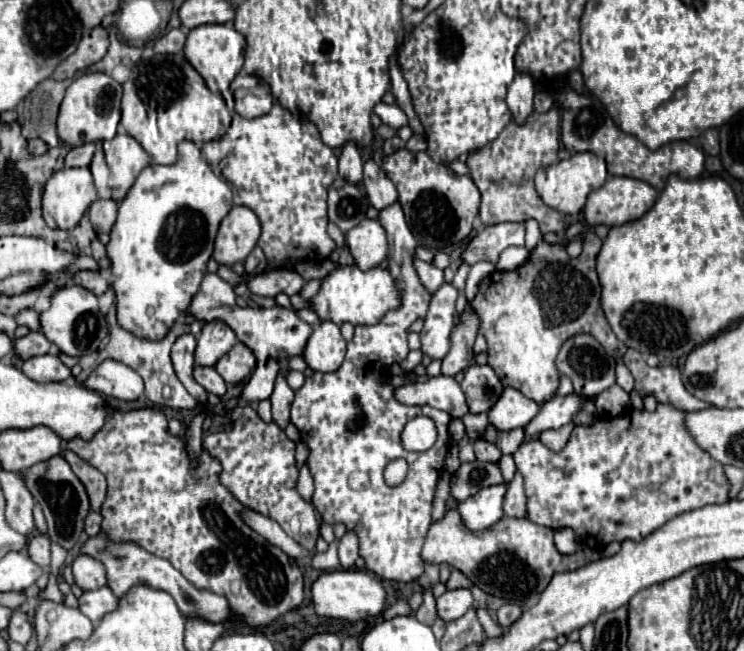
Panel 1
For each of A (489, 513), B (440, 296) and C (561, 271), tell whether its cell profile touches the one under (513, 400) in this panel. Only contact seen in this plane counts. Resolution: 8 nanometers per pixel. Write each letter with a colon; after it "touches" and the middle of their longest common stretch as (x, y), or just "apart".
A: apart
B: apart
C: touches (523, 395)

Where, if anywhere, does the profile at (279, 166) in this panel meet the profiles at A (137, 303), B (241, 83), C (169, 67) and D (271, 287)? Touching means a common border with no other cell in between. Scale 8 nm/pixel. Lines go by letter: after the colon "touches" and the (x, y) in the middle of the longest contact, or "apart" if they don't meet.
A: touches (230, 187)
B: touches (254, 117)
C: touches (229, 125)
D: touches (283, 266)

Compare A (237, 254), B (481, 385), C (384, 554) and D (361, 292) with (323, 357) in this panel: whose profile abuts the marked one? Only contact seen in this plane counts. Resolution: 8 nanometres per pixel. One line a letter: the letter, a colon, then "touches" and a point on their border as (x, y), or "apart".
A: apart
B: apart
C: touches (340, 364)
D: touches (330, 321)

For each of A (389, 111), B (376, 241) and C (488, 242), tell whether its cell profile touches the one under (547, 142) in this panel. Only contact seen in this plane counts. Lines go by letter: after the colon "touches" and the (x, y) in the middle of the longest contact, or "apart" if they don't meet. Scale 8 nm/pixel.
A: apart
B: apart
C: touches (505, 221)

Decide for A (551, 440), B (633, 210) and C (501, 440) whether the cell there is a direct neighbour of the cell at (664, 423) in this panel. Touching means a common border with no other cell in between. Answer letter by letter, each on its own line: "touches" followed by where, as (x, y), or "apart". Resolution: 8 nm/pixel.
A: touches (553, 449)
B: apart
C: touches (519, 447)

